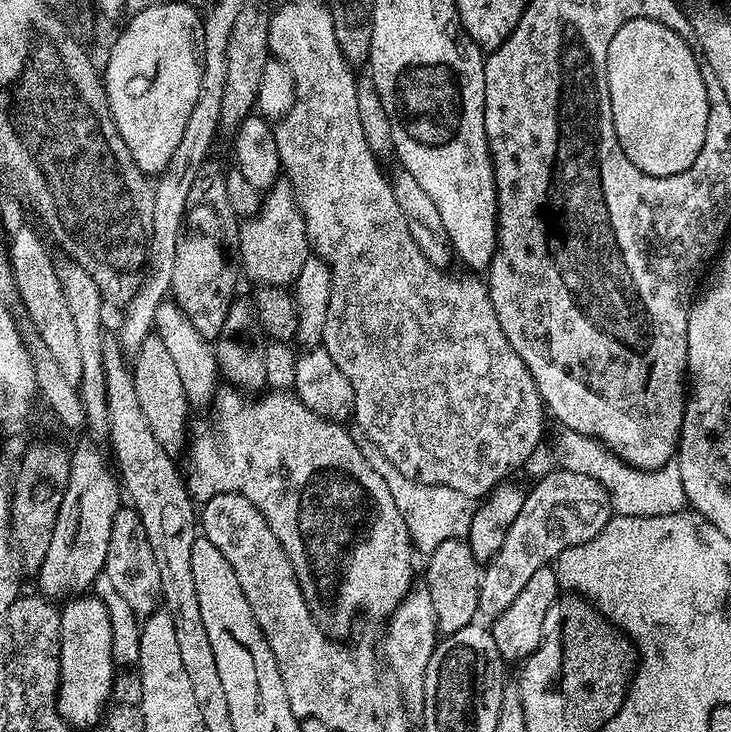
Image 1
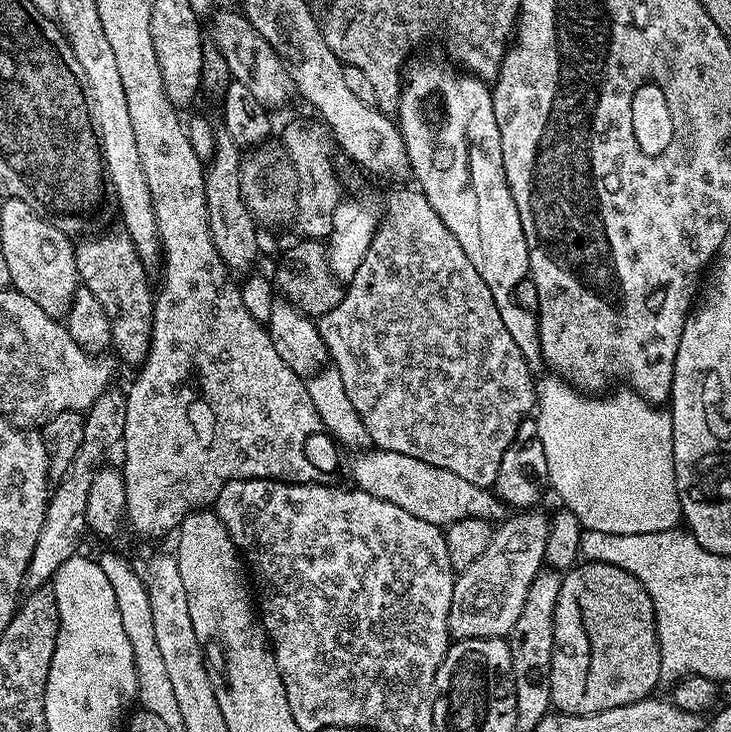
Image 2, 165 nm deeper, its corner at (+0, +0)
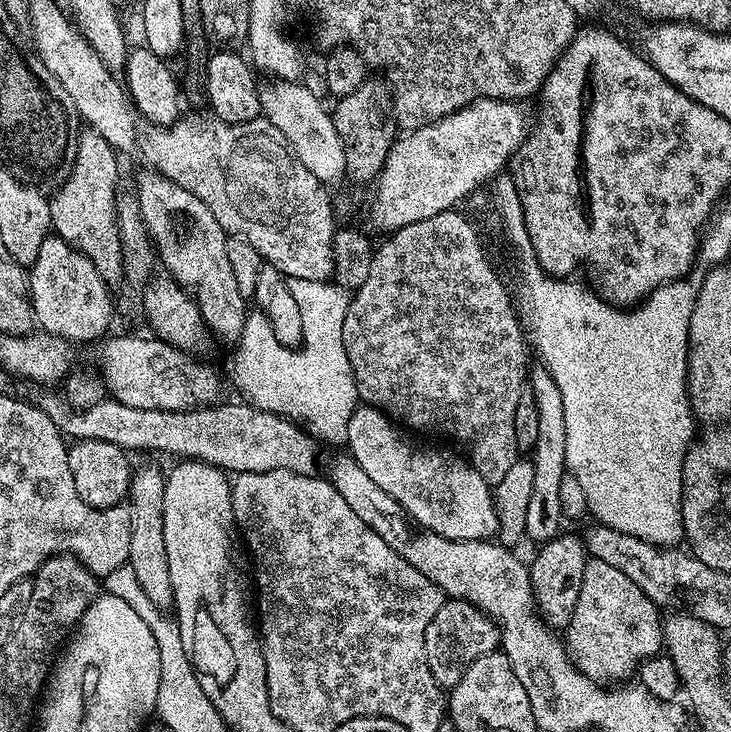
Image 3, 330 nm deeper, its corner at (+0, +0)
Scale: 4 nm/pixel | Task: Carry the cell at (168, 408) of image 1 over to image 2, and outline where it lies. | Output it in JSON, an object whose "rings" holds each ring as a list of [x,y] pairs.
{"rings":[[[112,231],[89,235],[75,245],[76,269],[82,287],[98,298],[102,310],[106,310],[106,318],[110,318],[111,351],[117,352],[126,363],[140,366],[148,357],[152,341],[154,284],[148,281],[149,269],[140,261],[138,250],[127,232]]]}

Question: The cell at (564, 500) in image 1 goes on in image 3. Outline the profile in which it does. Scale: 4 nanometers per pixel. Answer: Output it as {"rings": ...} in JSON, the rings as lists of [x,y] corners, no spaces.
{"rings":[[[445,599],[444,605],[430,618],[430,626],[426,626],[426,666],[430,666],[430,674],[434,674],[434,682],[440,684],[441,689],[451,690],[462,678],[462,674],[478,658],[497,651],[501,647],[502,637],[495,622],[482,611],[475,608],[466,600]]]}

